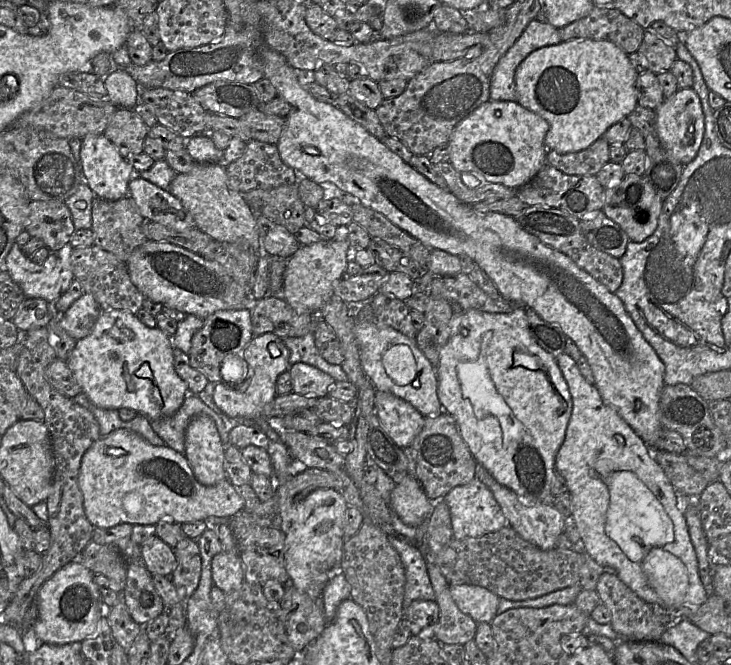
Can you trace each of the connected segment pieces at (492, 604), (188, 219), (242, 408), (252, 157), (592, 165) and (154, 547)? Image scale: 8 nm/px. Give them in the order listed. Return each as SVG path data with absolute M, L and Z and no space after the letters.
M449 585L457 607L477 623L490 623L497 614L500 598L488 589L476 585Z
M135 176L129 182L128 196L146 219L171 227L176 231L195 227L192 217L170 191Z
M272 333L255 335L244 349L241 366L247 367L247 377L242 384L227 385L215 384L212 398L220 414L232 419L264 420L265 408L269 406L276 393L276 380L278 376L287 372L292 363L288 361L289 349L282 342L283 339Z
M254 139L246 143L245 151L237 160L226 164L225 167L230 188L240 193L296 184L301 177L282 161L276 145Z
M603 138L596 140L588 148L575 153L547 151L547 164L567 175L596 176L601 168L610 161L610 144Z
M157 536L140 545L140 558L152 575L170 577L176 566L174 549Z

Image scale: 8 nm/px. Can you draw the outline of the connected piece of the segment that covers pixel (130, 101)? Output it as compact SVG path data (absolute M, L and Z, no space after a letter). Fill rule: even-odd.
M117 67L103 79L107 100L114 106L133 109L140 102L140 86L124 68Z

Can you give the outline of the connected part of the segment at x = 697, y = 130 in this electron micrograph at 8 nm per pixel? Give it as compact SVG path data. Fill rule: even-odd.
M692 88L679 89L655 110L656 131L666 152L685 166L697 155L705 133L705 116L699 96Z

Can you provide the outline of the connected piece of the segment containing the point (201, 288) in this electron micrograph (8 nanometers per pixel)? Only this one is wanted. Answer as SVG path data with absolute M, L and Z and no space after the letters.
M146 241L133 251L126 265L145 298L187 315L205 319L218 311L250 309L257 301L251 289L238 283L218 262L168 242Z

